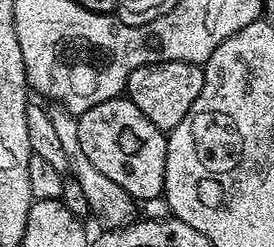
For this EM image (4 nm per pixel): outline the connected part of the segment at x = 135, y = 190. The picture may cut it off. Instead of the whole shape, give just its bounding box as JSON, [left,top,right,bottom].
[78,98,168,202]

